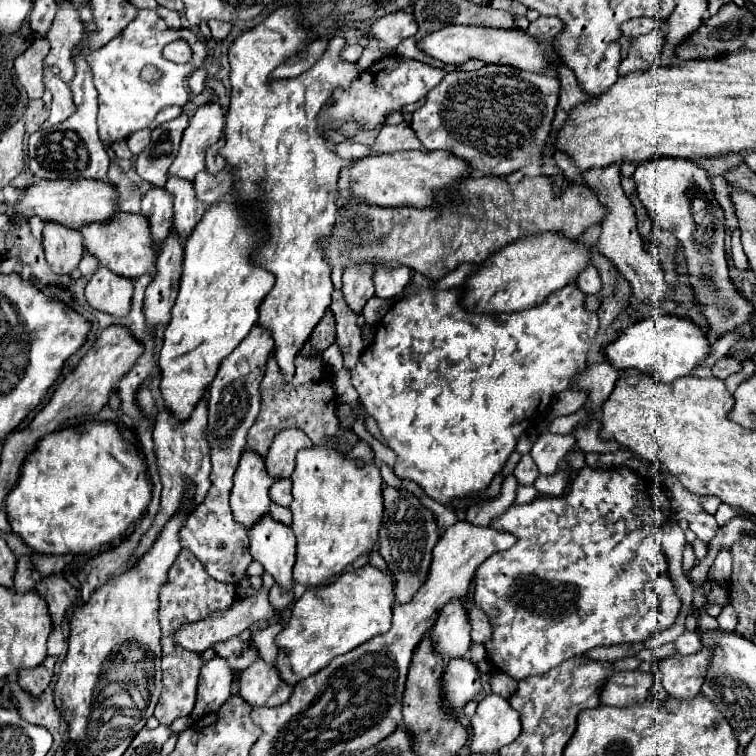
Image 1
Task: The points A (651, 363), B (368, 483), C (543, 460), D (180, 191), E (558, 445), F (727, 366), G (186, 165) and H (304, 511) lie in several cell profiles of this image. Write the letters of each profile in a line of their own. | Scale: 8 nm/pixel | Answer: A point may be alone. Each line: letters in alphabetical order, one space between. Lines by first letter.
A
B H
C E
D
F
G

